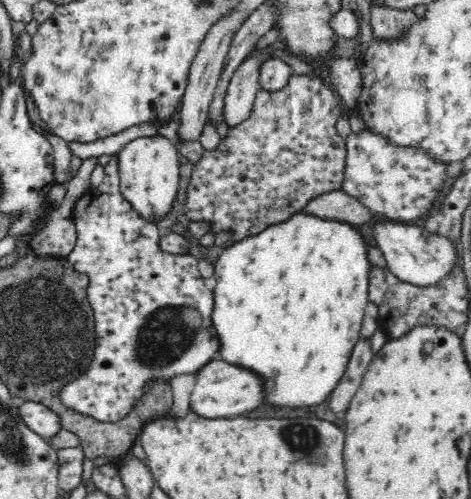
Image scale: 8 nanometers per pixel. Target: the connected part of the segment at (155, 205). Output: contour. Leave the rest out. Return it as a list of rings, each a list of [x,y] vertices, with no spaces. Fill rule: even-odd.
[[[160,133],[150,137],[134,139],[134,141],[127,143],[118,152],[118,171],[120,174],[120,189],[123,198],[130,202],[132,209],[134,209],[135,213],[140,217],[154,222],[154,217],[155,219],[162,220],[168,215],[168,211],[172,209],[172,203],[174,203],[174,199],[176,199],[176,193],[178,193],[180,183],[179,155],[172,140],[164,138]]]

